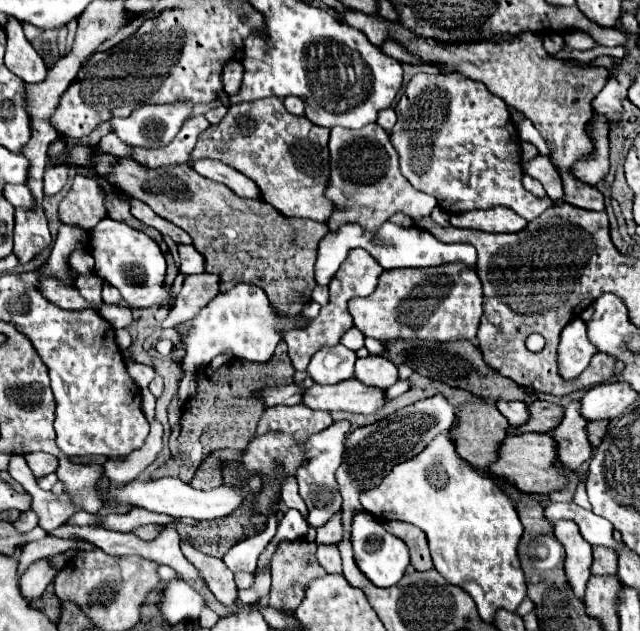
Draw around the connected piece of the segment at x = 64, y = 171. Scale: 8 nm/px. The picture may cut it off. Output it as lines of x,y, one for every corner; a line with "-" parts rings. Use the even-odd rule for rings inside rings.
65,164
49,166
45,170
45,188
43,188
45,196
52,196
58,193
65,186
67,176
69,176
69,166
65,166

